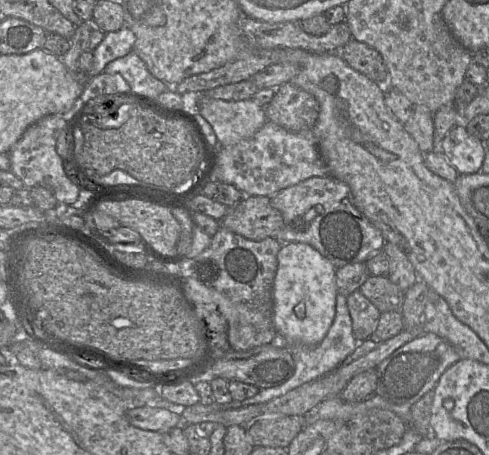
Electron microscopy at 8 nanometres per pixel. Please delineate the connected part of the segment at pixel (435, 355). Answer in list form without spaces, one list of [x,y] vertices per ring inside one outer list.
[[[423,333],[378,365],[375,393],[397,405],[413,405],[426,392],[434,389],[445,370],[459,359],[461,358],[447,341],[434,333]]]

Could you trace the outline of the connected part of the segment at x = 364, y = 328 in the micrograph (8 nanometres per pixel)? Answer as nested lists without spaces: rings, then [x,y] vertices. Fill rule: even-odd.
[[[360,290],[347,296],[347,308],[352,321],[352,331],[358,342],[367,340],[376,328],[380,312]]]

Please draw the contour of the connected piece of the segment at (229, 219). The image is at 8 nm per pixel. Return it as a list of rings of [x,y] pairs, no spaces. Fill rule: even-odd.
[[[251,196],[247,200],[241,200],[219,222],[220,227],[253,241],[276,238],[284,228],[282,214],[266,196]]]

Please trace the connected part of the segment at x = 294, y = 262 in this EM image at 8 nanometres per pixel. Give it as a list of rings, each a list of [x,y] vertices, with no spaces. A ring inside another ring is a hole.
[[[306,243],[282,244],[273,282],[273,324],[290,346],[315,346],[326,336],[336,312],[336,269]]]

